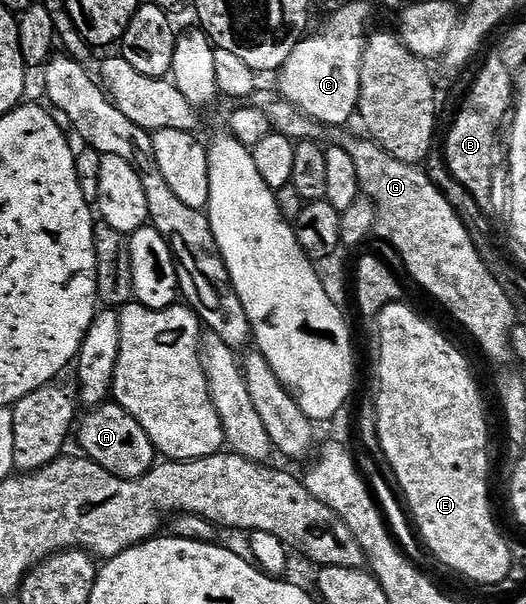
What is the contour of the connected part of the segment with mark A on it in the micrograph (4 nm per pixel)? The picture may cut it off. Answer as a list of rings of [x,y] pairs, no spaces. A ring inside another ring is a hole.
[[[103,402],[91,407],[90,412],[83,420],[76,424],[78,444],[81,455],[86,459],[96,462],[108,474],[125,480],[136,480],[150,471],[156,463],[156,449],[152,438],[140,426],[136,418],[132,418],[117,402]],[[155,456],[155,457],[154,457]]]

